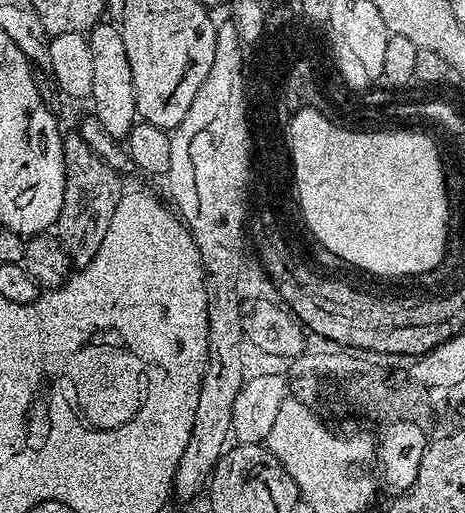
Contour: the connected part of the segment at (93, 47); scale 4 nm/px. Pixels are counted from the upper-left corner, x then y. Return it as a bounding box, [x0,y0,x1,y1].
[86,22,137,138]

